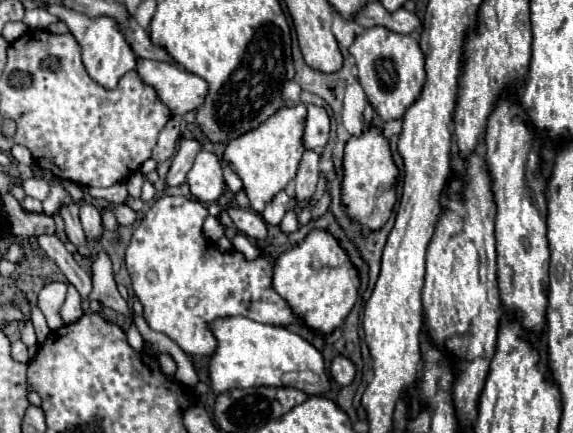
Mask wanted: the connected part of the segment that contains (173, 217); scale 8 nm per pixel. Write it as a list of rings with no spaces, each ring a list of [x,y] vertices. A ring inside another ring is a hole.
[[[161,196],[153,202],[153,206],[143,214],[139,220],[131,244],[125,250],[125,268],[131,276],[133,290],[143,304],[143,314],[149,326],[155,332],[167,334],[173,342],[181,346],[181,350],[189,356],[209,356],[217,348],[215,336],[209,332],[207,324],[215,318],[229,318],[229,316],[243,316],[261,324],[285,326],[297,320],[289,304],[273,290],[271,276],[273,276],[273,258],[257,258],[247,262],[239,252],[219,252],[215,244],[209,244],[202,234],[205,218],[201,218],[203,204],[197,200],[187,200],[185,196]]]

